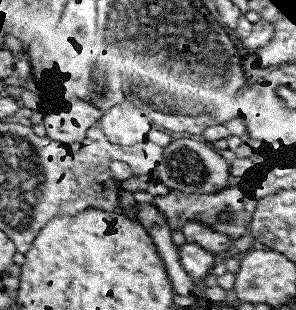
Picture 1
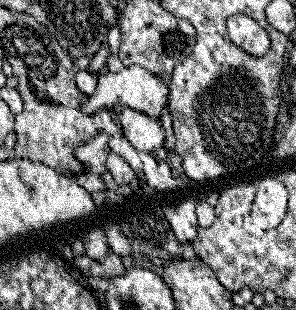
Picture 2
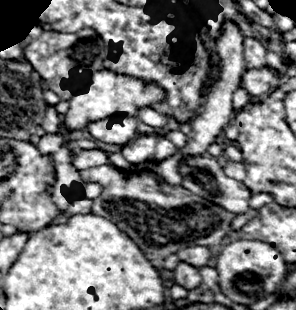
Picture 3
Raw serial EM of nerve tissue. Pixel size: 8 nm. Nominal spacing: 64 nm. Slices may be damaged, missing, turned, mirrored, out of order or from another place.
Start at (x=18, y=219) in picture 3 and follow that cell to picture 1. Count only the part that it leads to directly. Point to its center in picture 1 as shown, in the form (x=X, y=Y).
(x=18, y=179)

